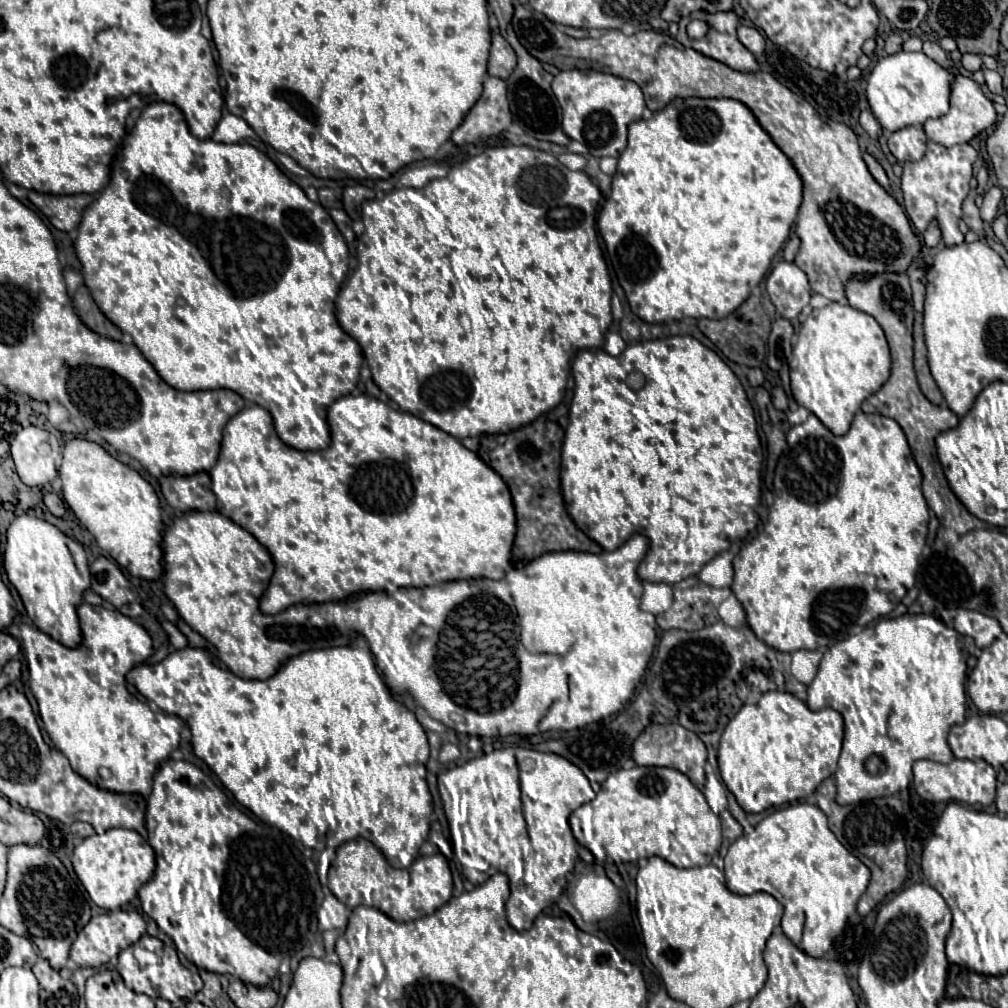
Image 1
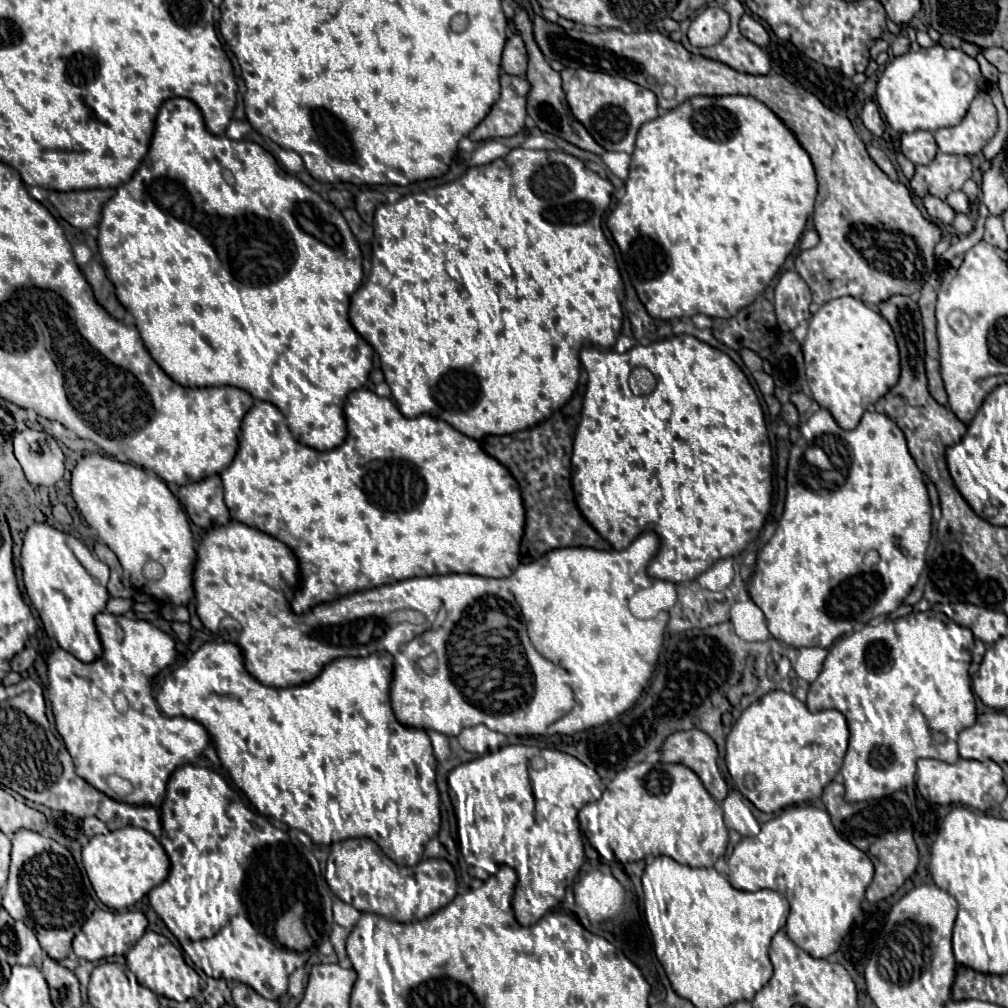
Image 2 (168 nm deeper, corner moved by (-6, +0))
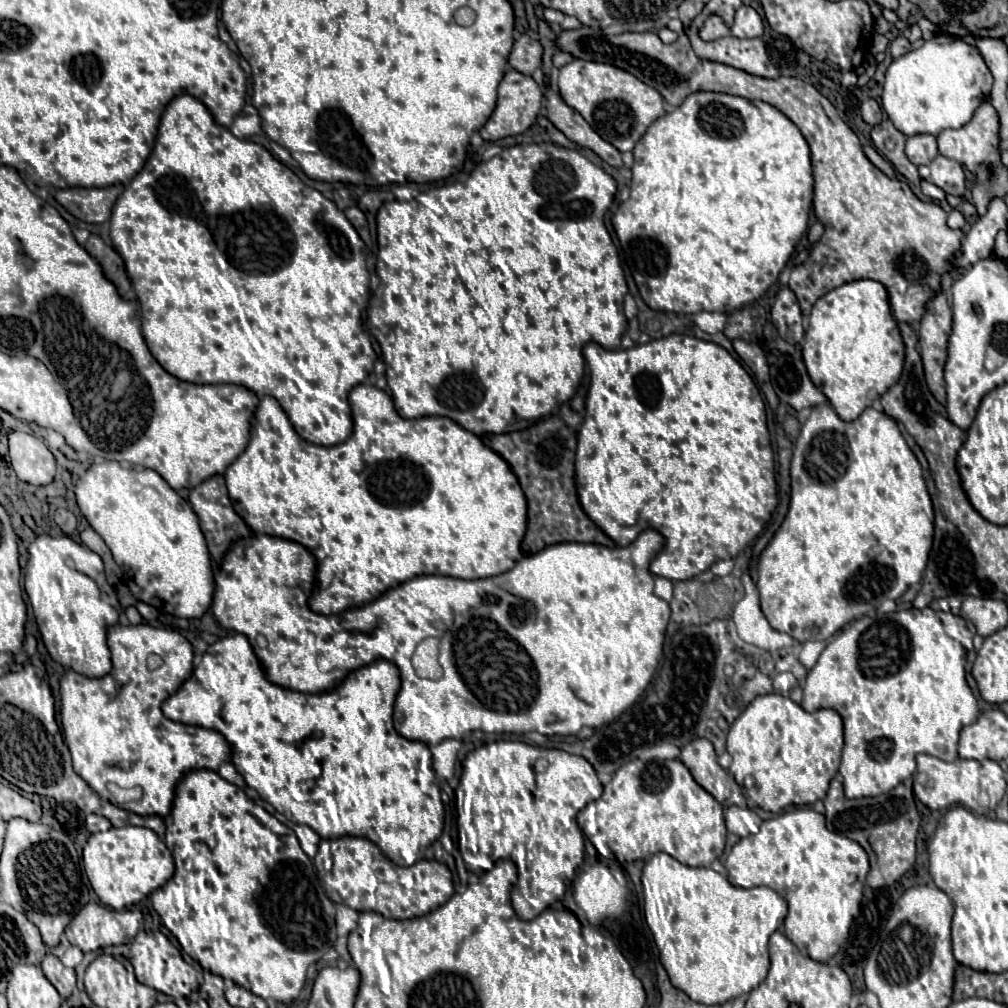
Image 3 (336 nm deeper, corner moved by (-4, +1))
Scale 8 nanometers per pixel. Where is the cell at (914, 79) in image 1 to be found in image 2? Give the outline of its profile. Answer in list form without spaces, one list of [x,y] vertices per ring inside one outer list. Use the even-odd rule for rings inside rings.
[[[940,43],[928,47],[928,49],[920,49],[920,51],[908,51],[900,57],[894,57],[894,61],[890,61],[878,81],[878,89],[876,89],[876,97],[878,97],[878,105],[882,115],[886,117],[888,125],[896,131],[896,133],[912,133],[918,129],[924,131],[936,131],[940,127],[954,127],[956,123],[960,123],[972,103],[972,99],[976,97],[976,93],[986,91],[988,81],[984,79],[984,75],[980,73],[978,61],[970,55],[966,55],[962,49],[946,49]]]

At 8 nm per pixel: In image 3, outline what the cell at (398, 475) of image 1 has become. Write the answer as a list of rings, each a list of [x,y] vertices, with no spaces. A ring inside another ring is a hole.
[[[364,384],[356,386],[350,392],[348,400],[350,400],[352,416],[354,416],[354,432],[352,432],[352,436],[339,445],[316,446],[316,444],[308,444],[306,440],[302,440],[294,432],[288,416],[280,408],[276,398],[264,396],[260,400],[256,412],[254,412],[256,424],[254,424],[254,430],[250,434],[250,442],[248,442],[246,450],[224,472],[226,488],[228,488],[228,494],[230,494],[232,506],[236,510],[236,514],[242,516],[242,520],[248,524],[248,528],[252,532],[294,540],[294,542],[302,544],[304,548],[308,548],[310,554],[316,558],[316,564],[318,564],[316,566],[318,588],[312,592],[312,596],[308,600],[308,606],[314,612],[318,612],[318,614],[338,614],[342,610],[348,610],[348,608],[372,602],[382,592],[386,592],[386,588],[394,588],[394,582],[400,584],[400,582],[406,582],[406,580],[410,580],[414,576],[442,574],[442,576],[474,580],[474,578],[498,576],[498,574],[504,574],[504,572],[512,570],[523,557],[521,542],[527,529],[528,507],[526,497],[522,494],[522,488],[518,484],[518,478],[514,476],[510,466],[504,462],[504,458],[498,456],[496,452],[492,452],[490,448],[486,448],[480,442],[478,436],[474,436],[472,432],[464,430],[462,426],[458,426],[450,418],[426,416],[426,418],[408,420],[408,418],[398,416],[398,412],[394,410],[392,398],[384,390],[378,390],[374,386],[364,386]]]

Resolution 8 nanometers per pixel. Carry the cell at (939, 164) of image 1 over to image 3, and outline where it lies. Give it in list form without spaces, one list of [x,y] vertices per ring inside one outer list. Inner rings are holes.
[[[938,154],[928,166],[920,166],[920,176],[952,196],[962,196],[966,190],[966,176],[962,164],[942,154]]]

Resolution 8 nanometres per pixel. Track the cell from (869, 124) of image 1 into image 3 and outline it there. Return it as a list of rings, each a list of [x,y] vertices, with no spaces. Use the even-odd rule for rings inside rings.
[[[864,98],[864,100],[860,102],[858,110],[860,110],[862,120],[864,120],[866,124],[870,124],[870,126],[878,126],[878,122],[882,120],[882,108],[880,108],[880,104],[878,104],[876,100],[872,100],[872,98]]]

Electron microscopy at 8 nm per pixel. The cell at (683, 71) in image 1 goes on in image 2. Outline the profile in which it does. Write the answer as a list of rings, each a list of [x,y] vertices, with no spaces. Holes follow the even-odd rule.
[[[536,17],[534,37],[546,59],[556,59],[572,69],[588,67],[590,71],[626,77],[654,91],[662,109],[674,109],[694,95],[750,95],[768,105],[808,151],[818,177],[814,225],[820,243],[814,249],[802,251],[794,261],[796,273],[810,287],[816,305],[852,295],[876,309],[892,295],[912,295],[920,291],[934,271],[934,245],[940,241],[942,229],[920,213],[906,185],[890,181],[870,159],[848,117],[828,109],[810,91],[792,85],[782,75],[748,75],[720,61],[694,55],[682,43],[674,43],[658,31],[630,35],[620,29],[602,29],[598,33],[566,31],[544,17]],[[666,83],[676,87],[674,99],[662,97],[662,85]],[[902,191],[904,199],[900,199]],[[898,245],[902,247],[900,253],[894,249]]]

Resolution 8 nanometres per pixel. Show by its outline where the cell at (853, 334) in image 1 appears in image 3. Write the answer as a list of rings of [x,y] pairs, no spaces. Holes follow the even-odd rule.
[[[856,280],[824,294],[812,308],[802,356],[808,376],[830,400],[844,422],[858,418],[876,398],[898,382],[904,366],[904,342],[890,314],[880,282]]]

